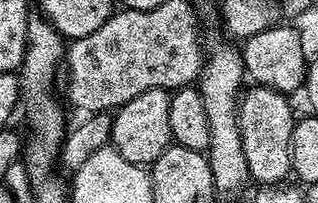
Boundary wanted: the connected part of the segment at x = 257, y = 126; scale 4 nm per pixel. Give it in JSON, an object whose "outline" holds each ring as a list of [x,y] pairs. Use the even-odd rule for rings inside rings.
{"outline":[[[250,86],[237,105],[239,133],[243,137],[243,157],[247,157],[249,178],[254,184],[284,183],[290,178],[291,133],[295,122],[293,107],[286,96],[270,87]]]}

